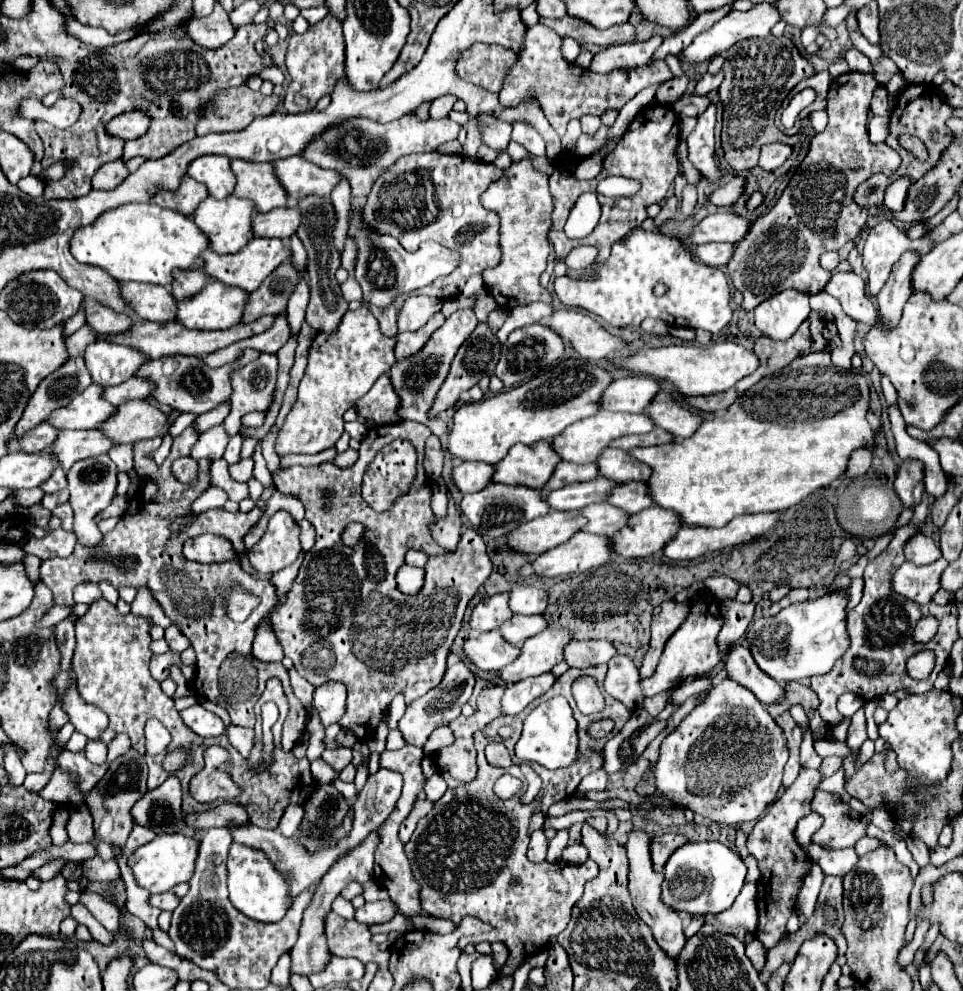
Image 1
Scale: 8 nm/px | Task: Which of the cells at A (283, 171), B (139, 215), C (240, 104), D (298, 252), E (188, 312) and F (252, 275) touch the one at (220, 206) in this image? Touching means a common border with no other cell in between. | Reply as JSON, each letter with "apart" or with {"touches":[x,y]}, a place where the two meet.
{"A":"apart","B":{"touches":[201,232]},"C":"apart","D":"apart","E":"apart","F":{"touches":[228,253]}}

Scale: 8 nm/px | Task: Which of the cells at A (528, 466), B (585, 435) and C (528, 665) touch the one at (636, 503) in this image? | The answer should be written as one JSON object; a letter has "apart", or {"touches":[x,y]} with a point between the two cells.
{"A":"apart","B":"apart","C":"apart"}

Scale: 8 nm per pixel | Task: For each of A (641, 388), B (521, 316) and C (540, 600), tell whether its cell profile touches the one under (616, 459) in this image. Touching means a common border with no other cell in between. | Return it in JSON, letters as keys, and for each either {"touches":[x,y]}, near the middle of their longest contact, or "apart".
{"A":"apart","B":"apart","C":"apart"}

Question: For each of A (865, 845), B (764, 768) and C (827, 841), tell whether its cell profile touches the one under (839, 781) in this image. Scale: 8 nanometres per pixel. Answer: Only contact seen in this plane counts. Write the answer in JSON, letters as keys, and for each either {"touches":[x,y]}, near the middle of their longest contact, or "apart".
{"A":"apart","B":"apart","C":{"touches":[842,800]}}

